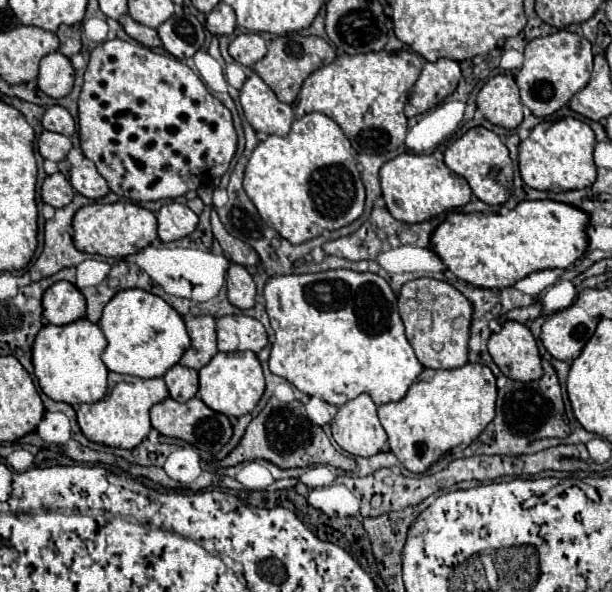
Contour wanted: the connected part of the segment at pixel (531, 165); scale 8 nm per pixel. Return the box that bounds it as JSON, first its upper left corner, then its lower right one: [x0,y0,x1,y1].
[518,117,596,193]

